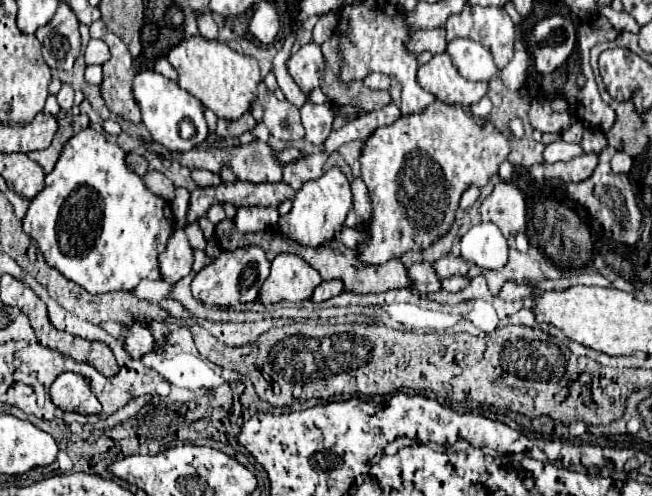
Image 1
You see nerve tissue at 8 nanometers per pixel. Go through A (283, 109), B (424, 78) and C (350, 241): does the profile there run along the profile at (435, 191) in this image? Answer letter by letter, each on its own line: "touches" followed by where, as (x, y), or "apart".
A: apart
B: touches (449, 103)
C: touches (366, 242)

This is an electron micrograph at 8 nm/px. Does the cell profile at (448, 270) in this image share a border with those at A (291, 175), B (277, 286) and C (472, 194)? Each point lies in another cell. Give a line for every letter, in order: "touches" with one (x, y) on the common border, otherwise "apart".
A: apart
B: apart
C: apart

